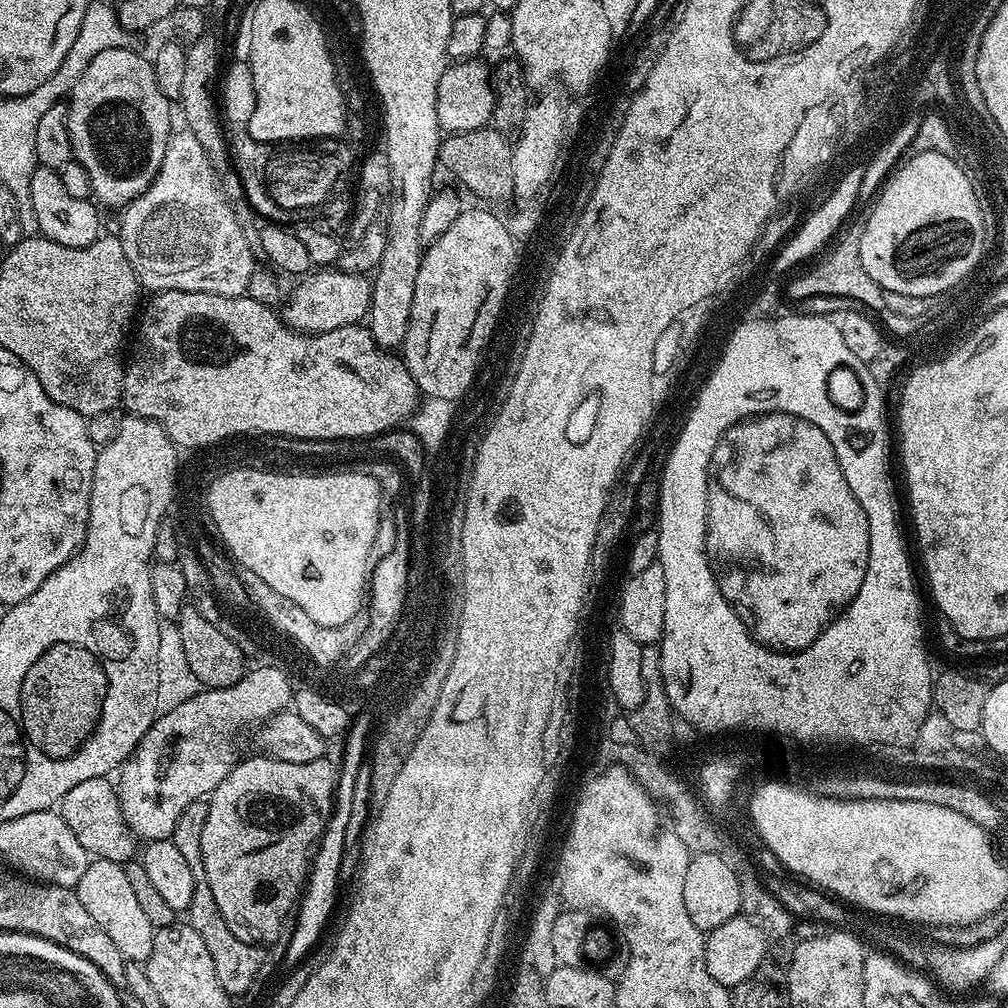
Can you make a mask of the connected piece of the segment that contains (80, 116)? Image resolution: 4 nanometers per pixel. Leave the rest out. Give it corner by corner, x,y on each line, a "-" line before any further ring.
132,48
102,50
102,54
95,56
90,66
86,66
86,74
78,78
66,103
72,154
84,167
86,174
90,174
92,196
108,208
123,209
152,185
153,178
162,166
168,138
174,132
172,112
168,109
171,108
170,102
158,86
156,72
152,69
152,60
139,56

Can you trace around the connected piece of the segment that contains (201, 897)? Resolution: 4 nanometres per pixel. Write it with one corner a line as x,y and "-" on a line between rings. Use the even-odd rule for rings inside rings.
207,799
190,802
190,806
182,810
182,818
178,818
178,826
174,826
170,838
174,846
178,846
178,851
182,853
186,863
190,865
190,874
194,874
194,894
190,898
186,922
194,930
198,930
198,935
201,936
202,943
206,946
206,951
209,952
210,959
214,962
214,968
219,972
224,986
231,992
239,992
244,991
249,981
256,975
256,970
260,966
260,952
257,952
255,947
248,948
249,943
242,942
242,938
237,938
231,932
230,926
226,926
214,902
210,882
206,882
206,866
202,866
202,830
206,827
207,813

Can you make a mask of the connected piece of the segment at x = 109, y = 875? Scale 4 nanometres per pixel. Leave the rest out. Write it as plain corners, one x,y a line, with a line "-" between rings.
93,859
86,866
86,874
78,878
74,891
78,894
78,902
82,902
82,907
98,921
98,926
102,926
106,934
110,934
110,939
114,941
114,946
118,946
125,961
148,961
154,950
154,934
157,929
150,918
146,918
146,913
130,886
130,878
126,878
124,865

